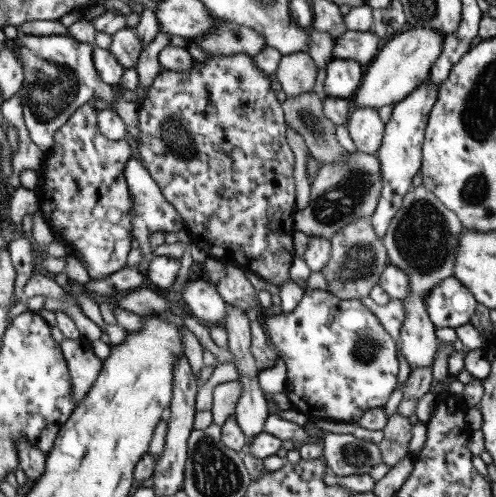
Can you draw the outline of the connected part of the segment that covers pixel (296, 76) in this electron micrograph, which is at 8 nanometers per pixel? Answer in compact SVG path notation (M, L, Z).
M306 52L281 55L274 77L285 98L311 93L317 68Z

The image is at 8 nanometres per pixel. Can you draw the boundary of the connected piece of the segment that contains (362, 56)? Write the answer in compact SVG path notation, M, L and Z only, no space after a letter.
M347 30L335 42L329 42L328 55L333 59L351 59L365 66L373 60L381 45L381 39L371 31Z

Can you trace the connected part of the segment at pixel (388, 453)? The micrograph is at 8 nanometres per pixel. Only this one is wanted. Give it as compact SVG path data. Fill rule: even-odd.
M397 411L387 416L383 431L383 439L376 446L381 453L381 463L389 467L397 464L403 457L408 456L408 443L411 437L411 424L407 417L403 417Z

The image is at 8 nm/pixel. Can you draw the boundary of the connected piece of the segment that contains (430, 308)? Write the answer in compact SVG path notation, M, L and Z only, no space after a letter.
M452 276L437 282L424 298L425 312L436 329L469 323L475 304L471 293Z

